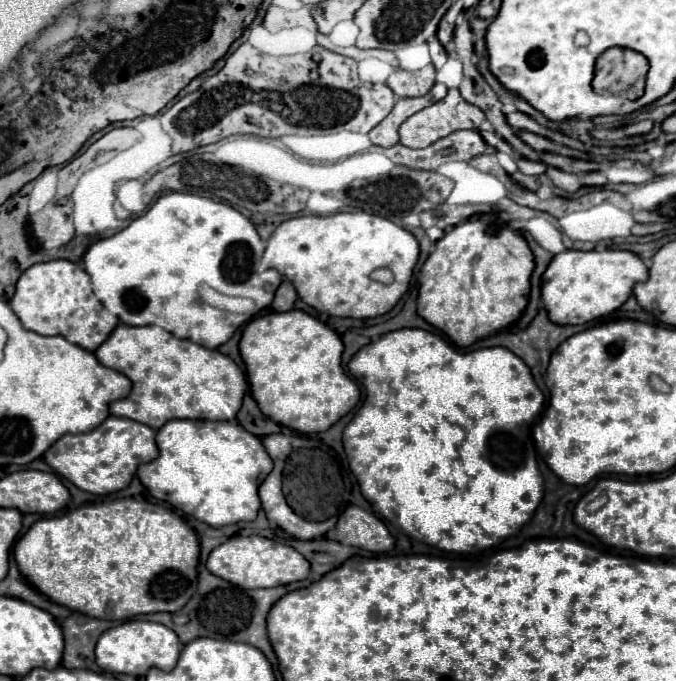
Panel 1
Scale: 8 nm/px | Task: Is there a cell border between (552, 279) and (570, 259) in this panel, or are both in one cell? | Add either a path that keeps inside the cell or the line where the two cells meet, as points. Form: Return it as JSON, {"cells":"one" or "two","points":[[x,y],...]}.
{"cells":"one","points":[[564,271]]}

